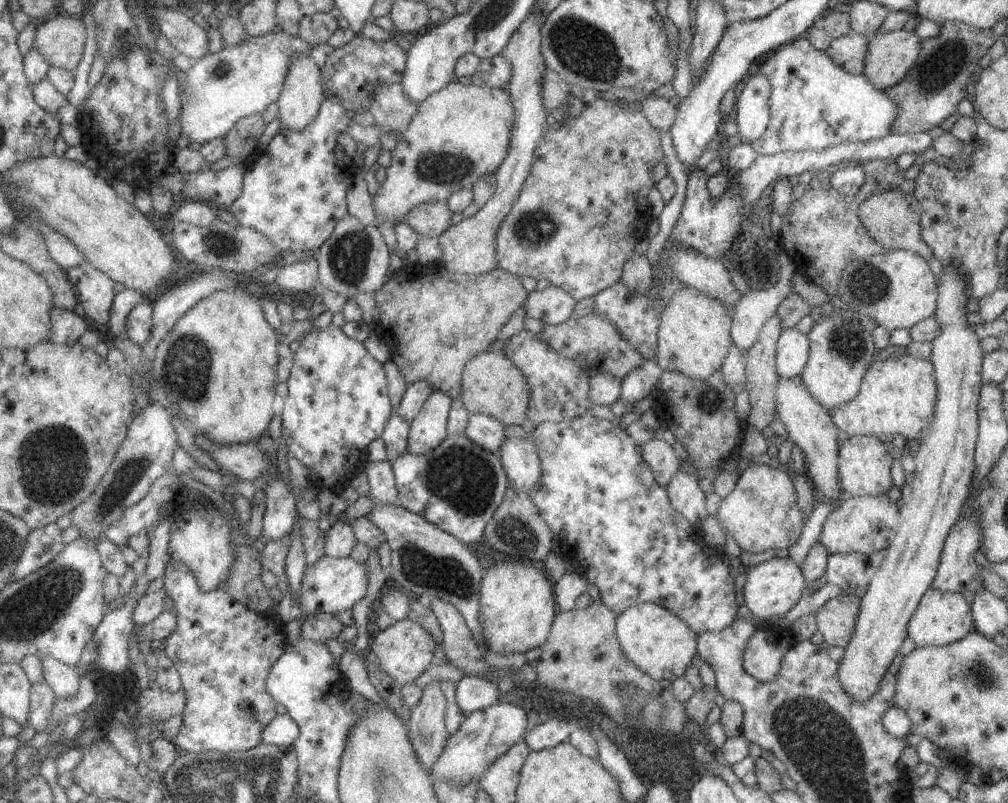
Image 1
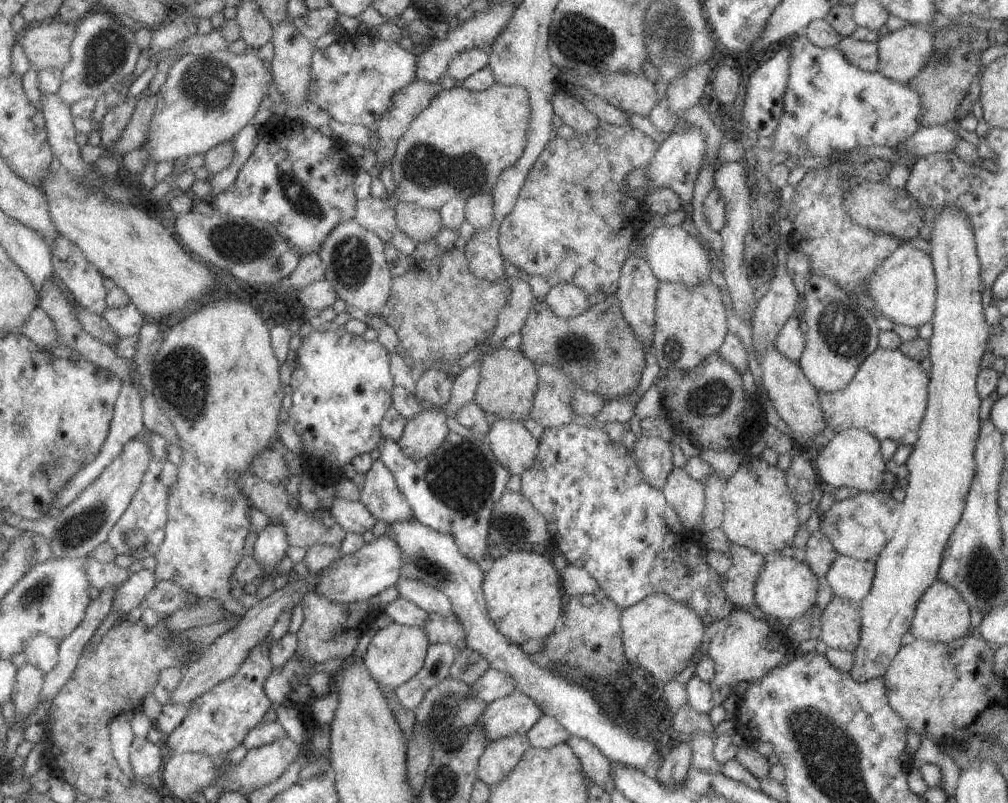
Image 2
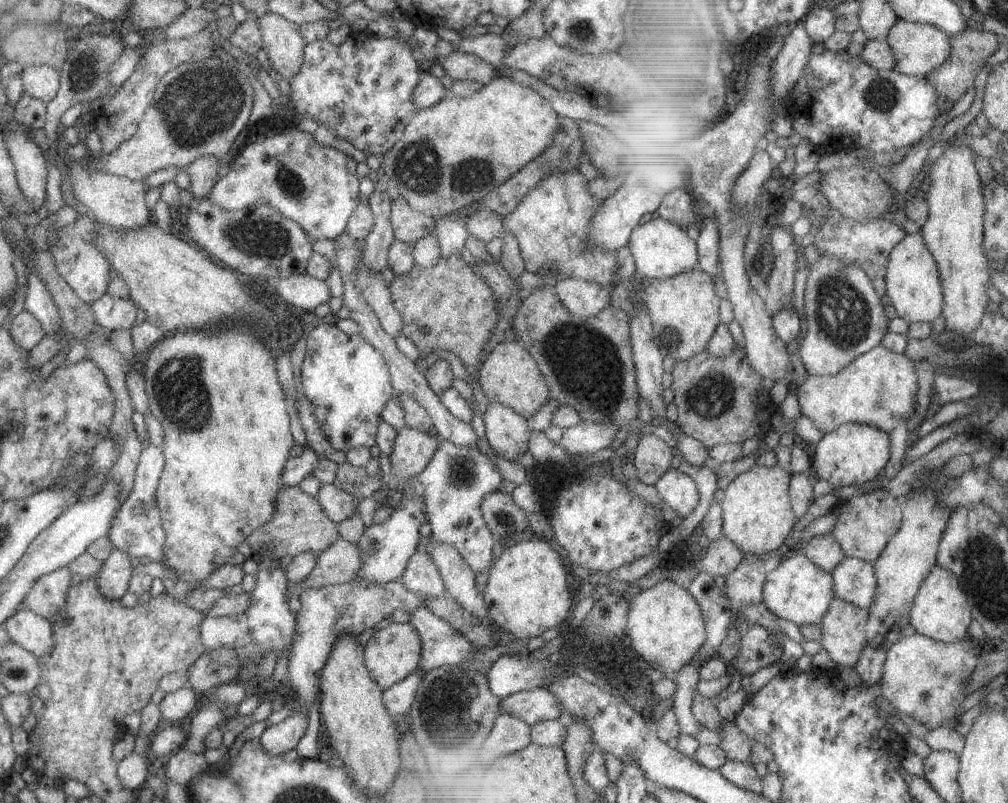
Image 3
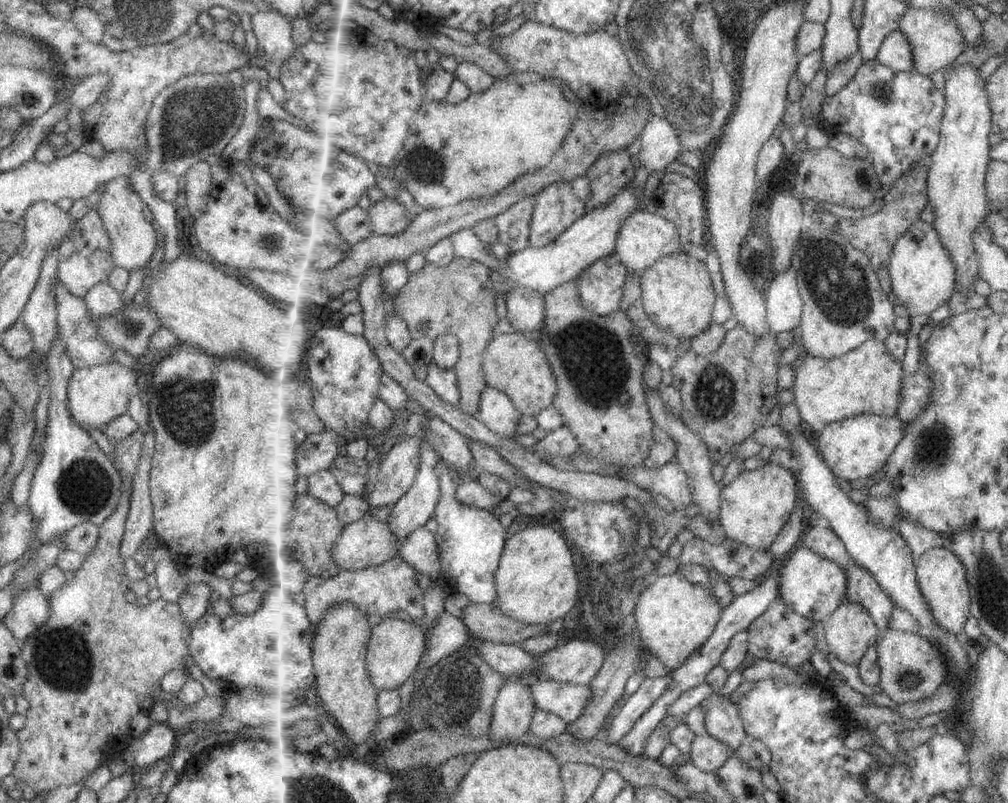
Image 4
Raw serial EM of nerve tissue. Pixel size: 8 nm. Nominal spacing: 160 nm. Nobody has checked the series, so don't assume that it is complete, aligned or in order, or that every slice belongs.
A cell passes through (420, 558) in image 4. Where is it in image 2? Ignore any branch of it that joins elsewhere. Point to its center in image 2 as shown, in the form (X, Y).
(431, 601)

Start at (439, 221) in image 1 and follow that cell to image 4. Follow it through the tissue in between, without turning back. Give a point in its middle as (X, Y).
(387, 217)

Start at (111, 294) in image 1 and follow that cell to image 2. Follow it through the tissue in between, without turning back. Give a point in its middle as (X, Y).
(81, 279)

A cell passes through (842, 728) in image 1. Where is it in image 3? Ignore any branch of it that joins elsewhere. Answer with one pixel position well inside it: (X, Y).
(840, 769)

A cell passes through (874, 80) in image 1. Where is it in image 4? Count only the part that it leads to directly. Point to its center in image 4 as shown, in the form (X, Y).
(934, 41)

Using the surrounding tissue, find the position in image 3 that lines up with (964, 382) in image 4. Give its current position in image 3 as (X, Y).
(964, 385)

